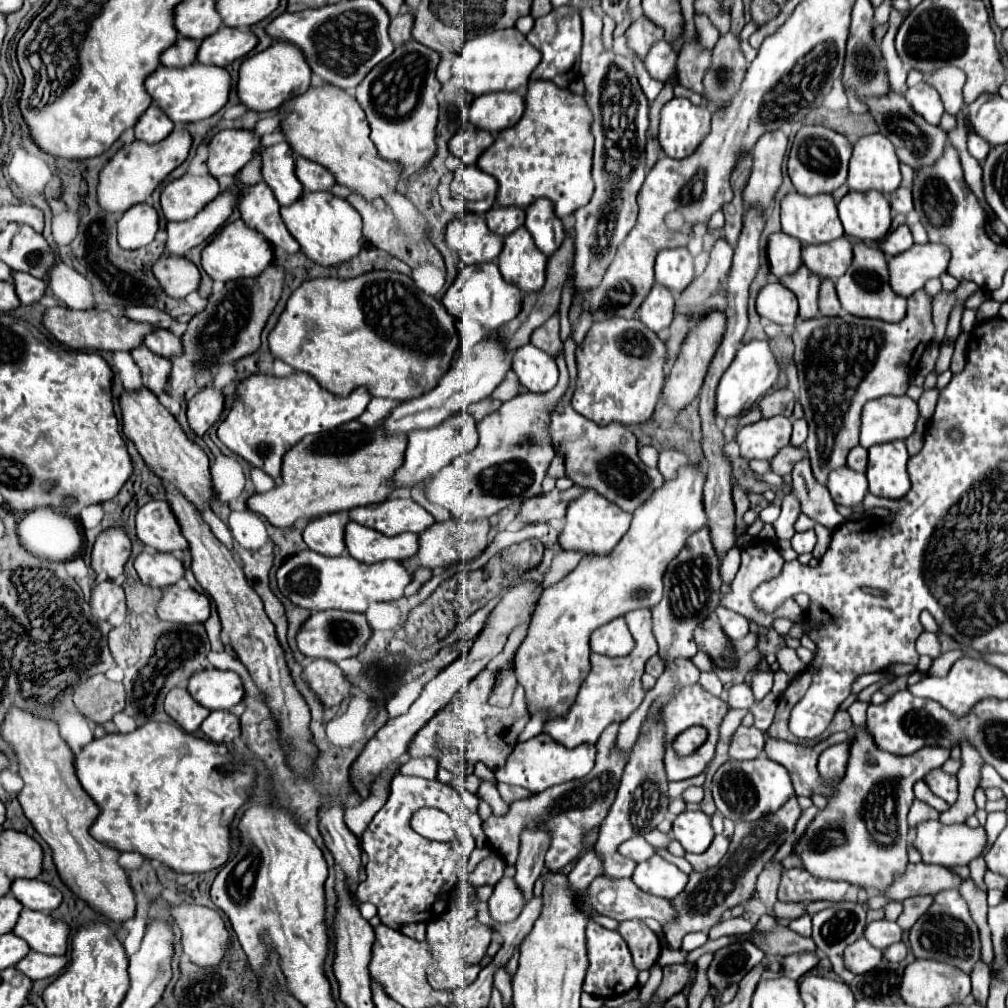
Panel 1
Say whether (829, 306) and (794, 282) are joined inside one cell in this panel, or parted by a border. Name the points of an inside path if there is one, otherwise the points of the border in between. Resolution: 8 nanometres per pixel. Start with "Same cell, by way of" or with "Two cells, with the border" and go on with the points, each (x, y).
Two cells, with the border (819, 315), (818, 296), (820, 291), (821, 279)

